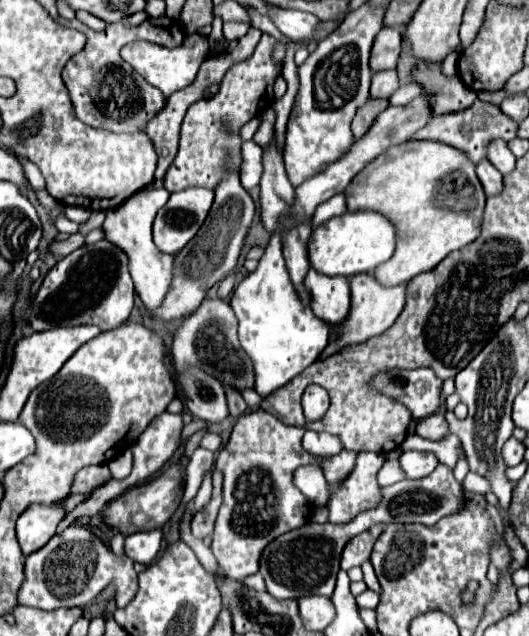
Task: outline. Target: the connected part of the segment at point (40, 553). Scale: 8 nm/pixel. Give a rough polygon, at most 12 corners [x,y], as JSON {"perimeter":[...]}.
{"perimeter":[[73,522],[27,556],[19,602],[87,606],[115,584],[137,592],[133,560]]}

